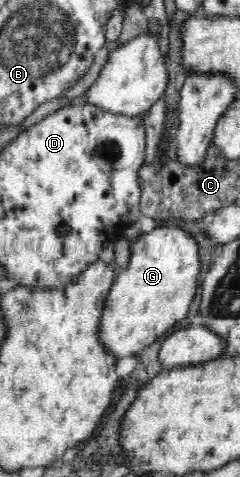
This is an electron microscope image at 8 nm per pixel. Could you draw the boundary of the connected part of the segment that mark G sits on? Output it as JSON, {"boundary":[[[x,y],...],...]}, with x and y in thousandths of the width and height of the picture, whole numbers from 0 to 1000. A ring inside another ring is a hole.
{"boundary":[[[758,474],[650,476],[550,512],[533,558],[467,597],[417,683],[417,706],[492,755],[667,713],[783,662],[833,604],[842,560],[829,509]]]}

